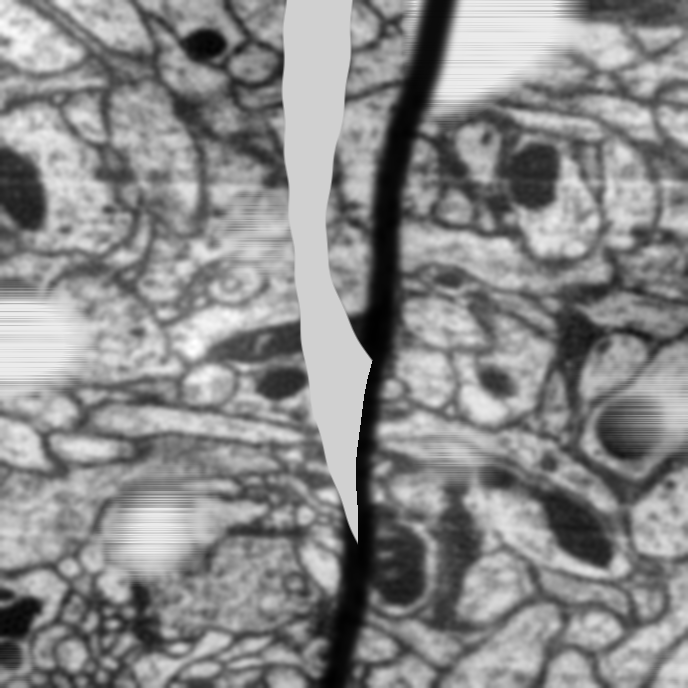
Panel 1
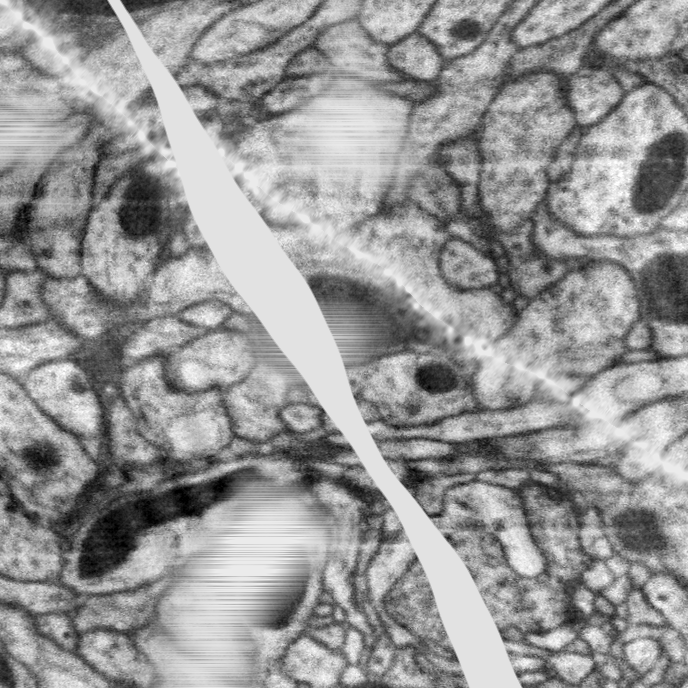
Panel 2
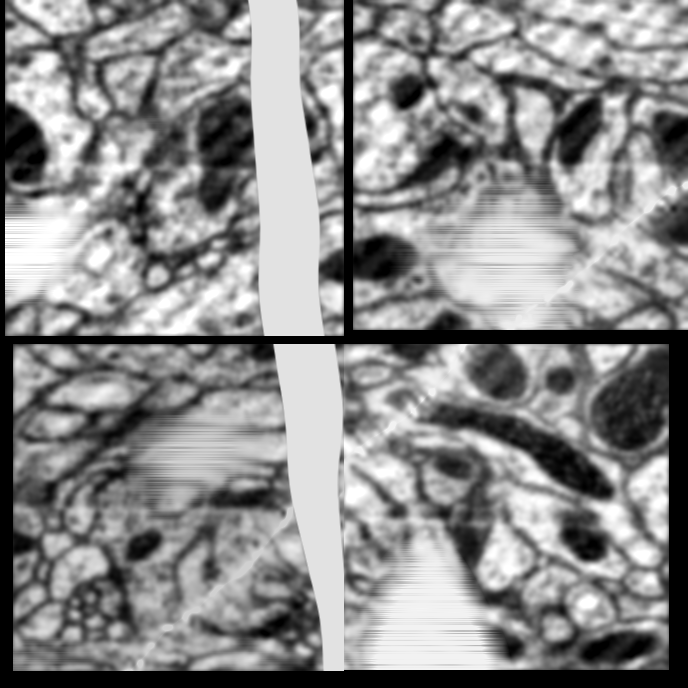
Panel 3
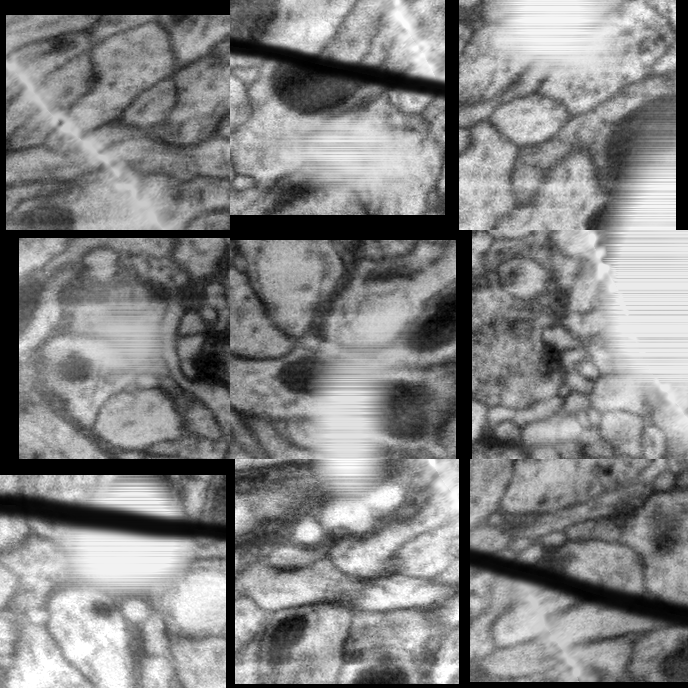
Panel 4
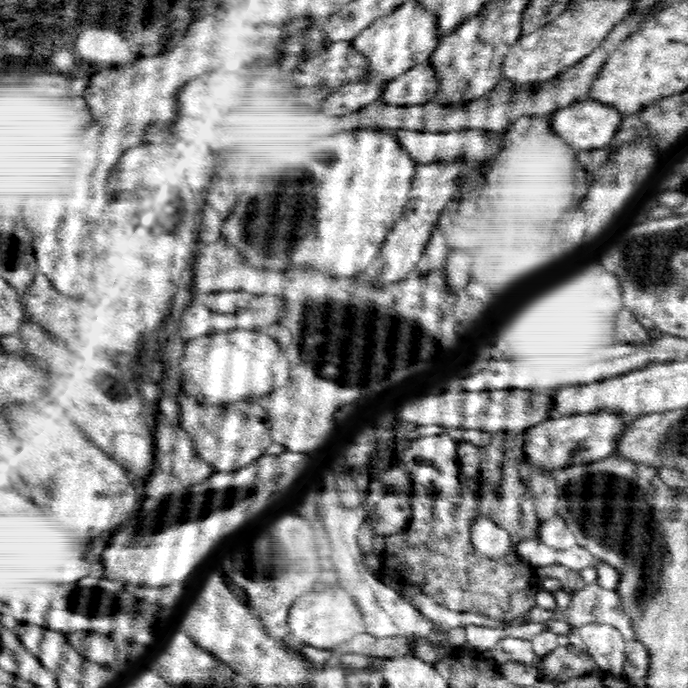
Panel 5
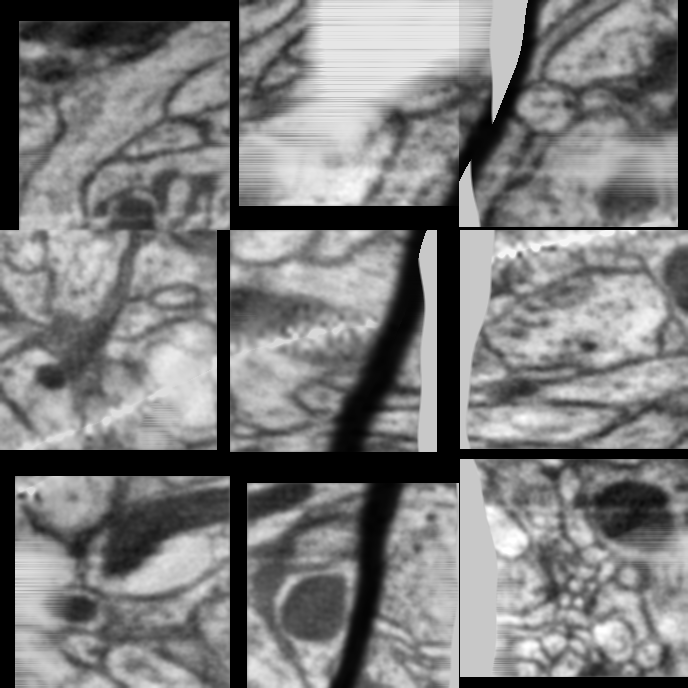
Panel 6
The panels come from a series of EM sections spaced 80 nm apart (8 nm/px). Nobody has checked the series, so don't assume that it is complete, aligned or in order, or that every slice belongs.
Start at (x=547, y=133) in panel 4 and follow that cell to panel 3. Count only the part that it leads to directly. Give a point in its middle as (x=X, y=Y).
(x=90, y=101)

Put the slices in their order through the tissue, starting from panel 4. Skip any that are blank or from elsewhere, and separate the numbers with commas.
4, 5, 6, 2, 1, 3

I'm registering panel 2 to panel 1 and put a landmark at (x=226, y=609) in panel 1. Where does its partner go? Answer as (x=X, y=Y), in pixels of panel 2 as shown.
(x=505, y=602)

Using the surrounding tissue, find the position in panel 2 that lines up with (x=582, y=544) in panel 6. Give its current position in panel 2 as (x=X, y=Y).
(x=598, y=565)

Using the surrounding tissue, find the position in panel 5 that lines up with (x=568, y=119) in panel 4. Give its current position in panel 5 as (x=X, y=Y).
(x=613, y=128)

